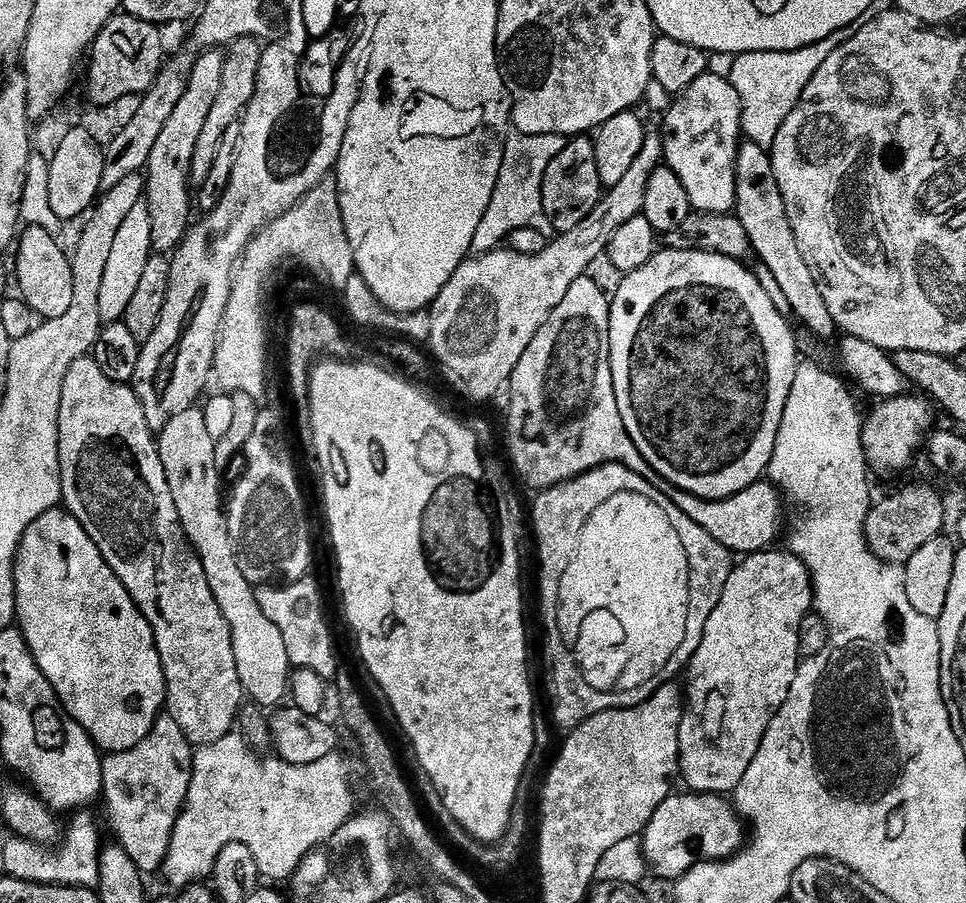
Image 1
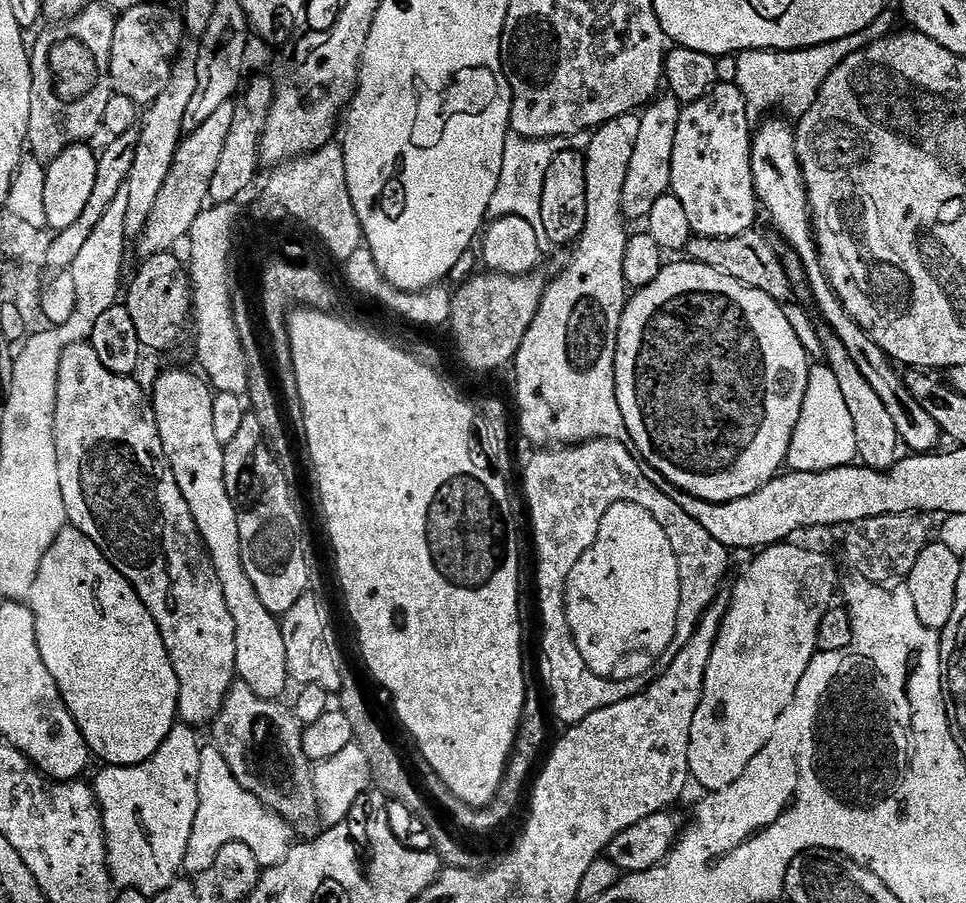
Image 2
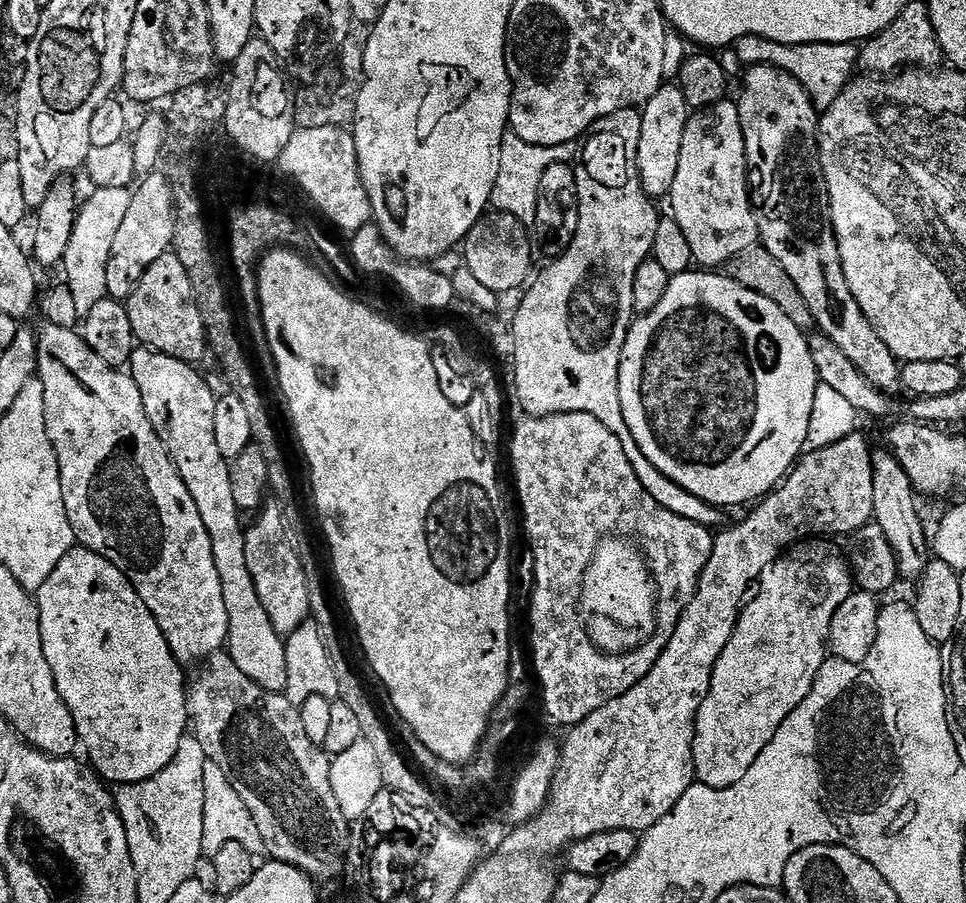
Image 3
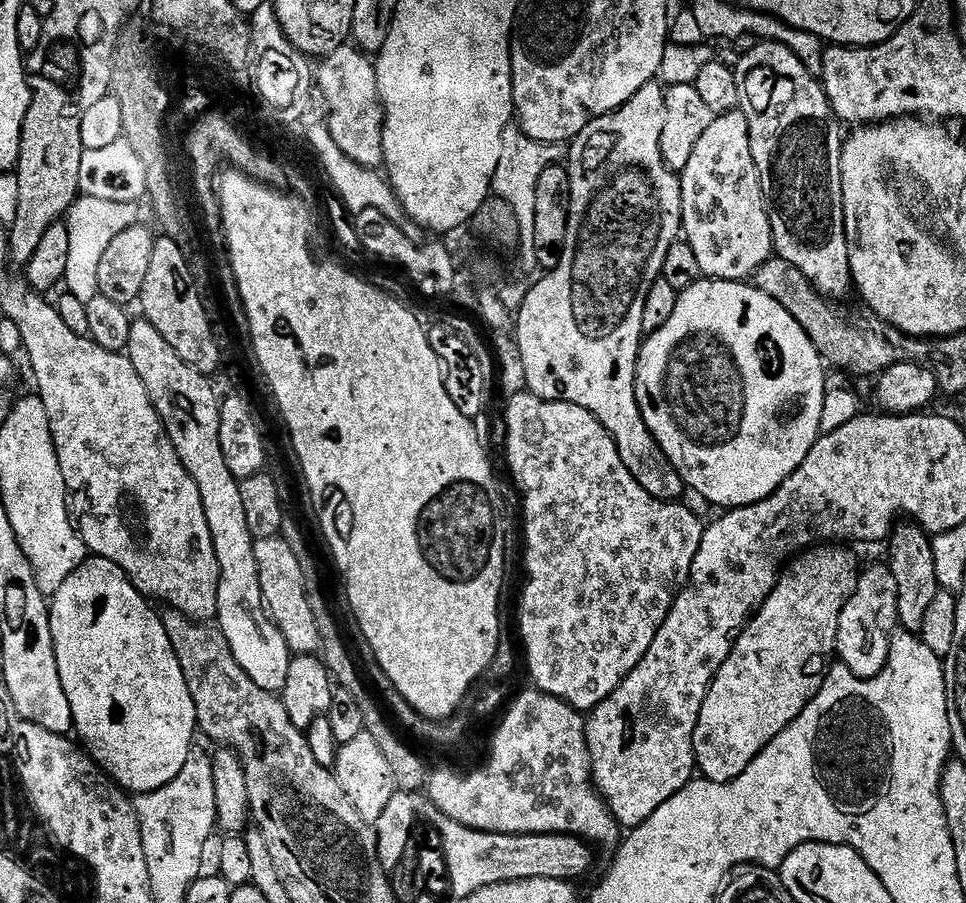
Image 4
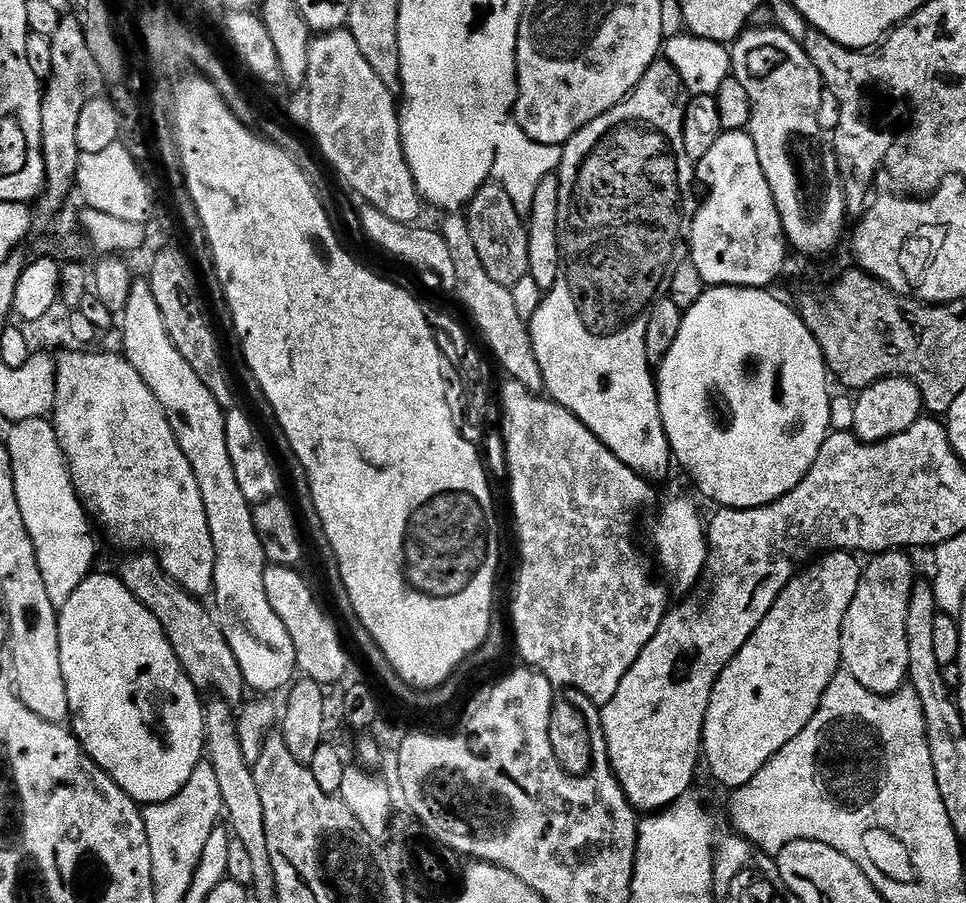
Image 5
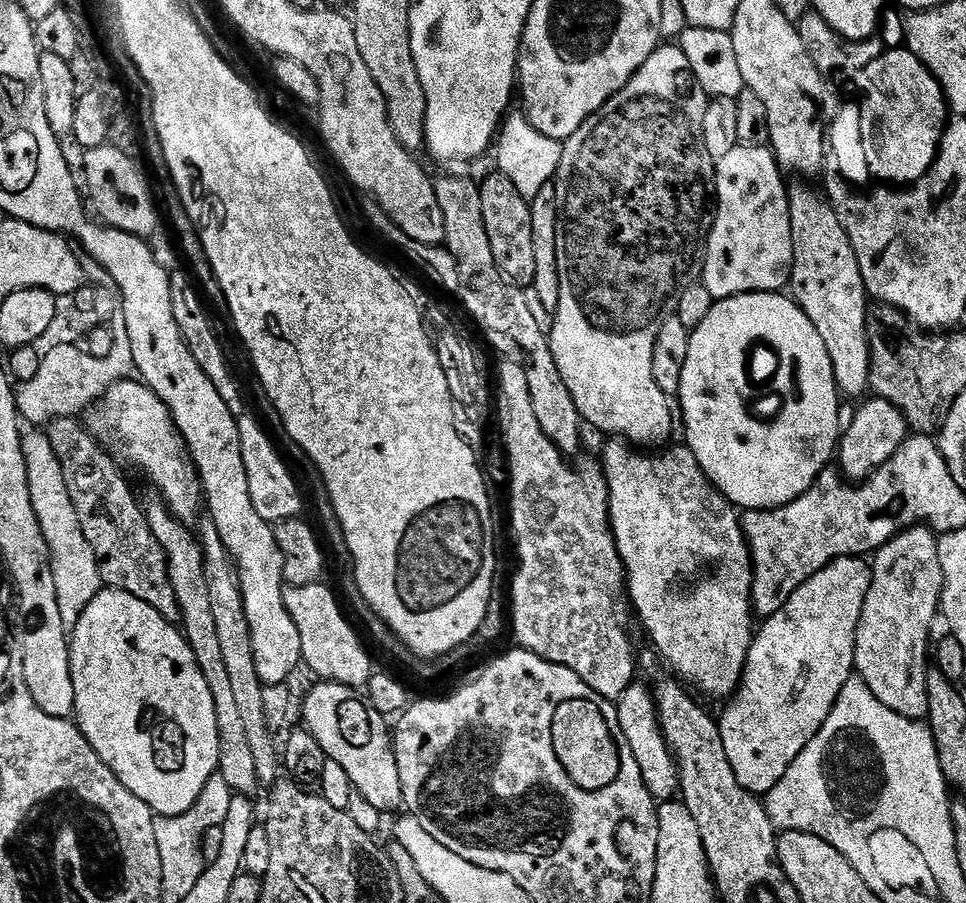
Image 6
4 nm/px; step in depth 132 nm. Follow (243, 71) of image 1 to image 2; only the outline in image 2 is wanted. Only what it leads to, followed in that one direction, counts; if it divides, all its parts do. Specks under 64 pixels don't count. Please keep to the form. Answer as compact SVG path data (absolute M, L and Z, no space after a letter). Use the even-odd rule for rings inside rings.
M232 102L218 106L216 113L206 118L198 130L187 133L181 139L170 166L170 174L166 174L166 186L162 186L154 207L150 209L150 218L146 218L146 226L138 237L141 257L173 251L177 247L175 244L187 237L190 226L194 226L194 218L204 211L209 203L208 191L214 170L218 170L218 161L226 147L226 134L230 134L230 122L234 122L235 109L235 103Z

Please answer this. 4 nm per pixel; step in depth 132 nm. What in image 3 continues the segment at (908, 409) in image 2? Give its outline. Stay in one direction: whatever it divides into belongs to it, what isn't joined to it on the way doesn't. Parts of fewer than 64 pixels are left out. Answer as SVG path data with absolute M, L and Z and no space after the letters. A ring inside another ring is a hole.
M753 64L743 73L742 83L744 89L740 92L738 103L742 130L746 138L746 154L748 155L748 171L750 173L750 195L752 198L752 211L756 214L756 230L758 240L762 247L778 262L782 262L782 270L790 274L794 286L798 286L798 294L806 298L806 306L810 306L810 314L814 318L816 328L870 382L883 392L896 394L901 391L900 370L901 361L878 338L874 326L862 314L862 306L850 294L850 286L846 286L846 274L842 270L842 258L838 254L838 242L832 225L832 211L830 210L830 194L826 186L826 178L822 174L820 165L820 151L816 145L816 132L820 128L820 116L814 105L812 95L803 88L798 81L786 70L778 70L769 64Z

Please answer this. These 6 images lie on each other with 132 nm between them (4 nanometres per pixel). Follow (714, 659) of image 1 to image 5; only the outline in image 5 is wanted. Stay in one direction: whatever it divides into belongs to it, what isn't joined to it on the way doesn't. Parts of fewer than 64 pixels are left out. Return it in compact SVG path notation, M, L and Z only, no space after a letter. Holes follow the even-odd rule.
M833 550L793 576L774 602L770 614L762 618L762 626L750 634L746 646L742 646L726 670L722 670L706 710L702 760L705 765L708 763L713 778L725 784L728 790L746 786L746 782L750 782L782 746L794 742L794 738L810 726L810 718L814 718L830 682L841 671L842 622L850 602L854 602L854 594L858 594L862 571L861 561L856 560L859 559L853 553Z

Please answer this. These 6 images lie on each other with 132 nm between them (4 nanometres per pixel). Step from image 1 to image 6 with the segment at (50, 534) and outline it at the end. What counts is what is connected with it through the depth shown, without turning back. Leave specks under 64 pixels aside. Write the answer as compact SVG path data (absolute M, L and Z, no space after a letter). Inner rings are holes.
M104 586L86 606L86 610L82 610L78 622L70 629L68 657L70 658L70 682L74 688L74 706L72 707L74 723L86 738L86 742L90 742L98 758L102 758L102 762L110 766L110 770L119 778L122 786L126 786L130 794L142 798L142 802L146 802L146 806L150 806L157 817L177 816L190 810L198 794L202 794L208 779L217 775L220 767L220 735L216 725L216 707L214 698L210 694L210 686L206 686L206 678L202 678L202 670L190 646L184 641L183 631L173 621L162 618L162 614L158 614L154 606L146 606L142 598L134 598L134 594L126 594L126 590Z

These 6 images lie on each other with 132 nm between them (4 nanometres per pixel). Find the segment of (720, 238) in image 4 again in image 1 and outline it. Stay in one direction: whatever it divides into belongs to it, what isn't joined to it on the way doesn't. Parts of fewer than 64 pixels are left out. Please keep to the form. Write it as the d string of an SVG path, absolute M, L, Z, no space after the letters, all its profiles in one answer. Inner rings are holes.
M708 71L705 72L687 90L673 99L668 105L668 111L663 113L662 120L663 163L686 190L689 205L697 212L731 213L736 207L736 150L742 143L740 99L731 79L718 78Z

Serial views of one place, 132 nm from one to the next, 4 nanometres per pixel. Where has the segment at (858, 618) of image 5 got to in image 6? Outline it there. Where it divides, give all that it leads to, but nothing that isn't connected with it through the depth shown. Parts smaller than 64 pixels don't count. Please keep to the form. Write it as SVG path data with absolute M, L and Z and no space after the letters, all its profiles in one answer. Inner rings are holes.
M913 526L891 536L882 547L877 548L871 561L872 581L862 606L860 621L856 627L855 675L870 686L874 698L882 702L892 712L920 722L928 714L928 696L923 687L912 685L916 676L916 651L928 640L928 631L932 628L932 619L937 619L940 607L940 590L944 579L938 562L937 533L927 526Z

